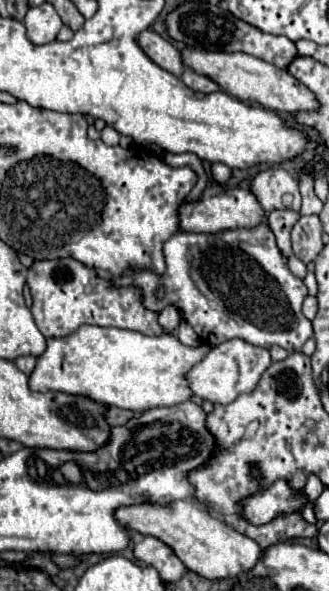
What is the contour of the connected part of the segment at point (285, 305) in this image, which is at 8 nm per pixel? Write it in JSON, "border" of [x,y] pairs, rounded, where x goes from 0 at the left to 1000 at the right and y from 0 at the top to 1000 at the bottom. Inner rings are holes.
{"border":[[[781,382],[781,389],[690,389],[660,396],[672,399],[660,409],[647,409],[653,399],[611,396],[587,409],[587,423],[574,423],[562,396],[581,393],[538,393],[495,416],[508,443],[502,467],[471,460],[386,460],[368,470],[343,470],[343,481],[429,487],[441,518],[468,528],[483,530],[508,514],[532,514],[599,569],[635,585],[733,572],[812,592],[854,585],[872,596],[915,596],[921,582],[951,569],[945,545],[915,528],[933,487],[915,470],[878,460],[872,437],[854,433],[818,382]],[[480,486],[502,491],[489,506],[471,499]]]}

